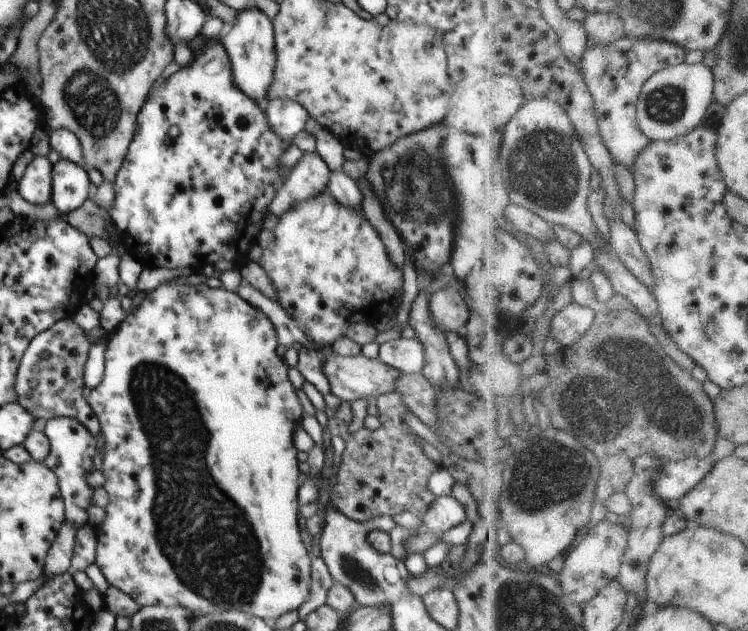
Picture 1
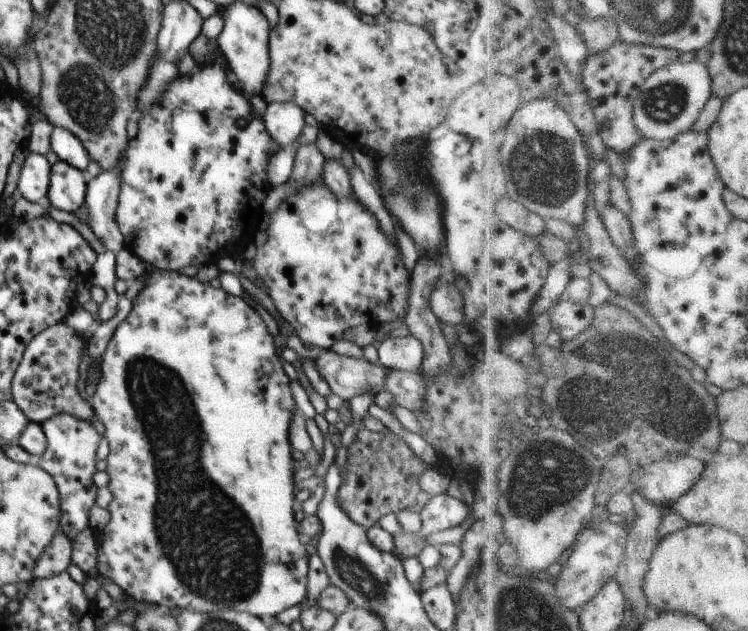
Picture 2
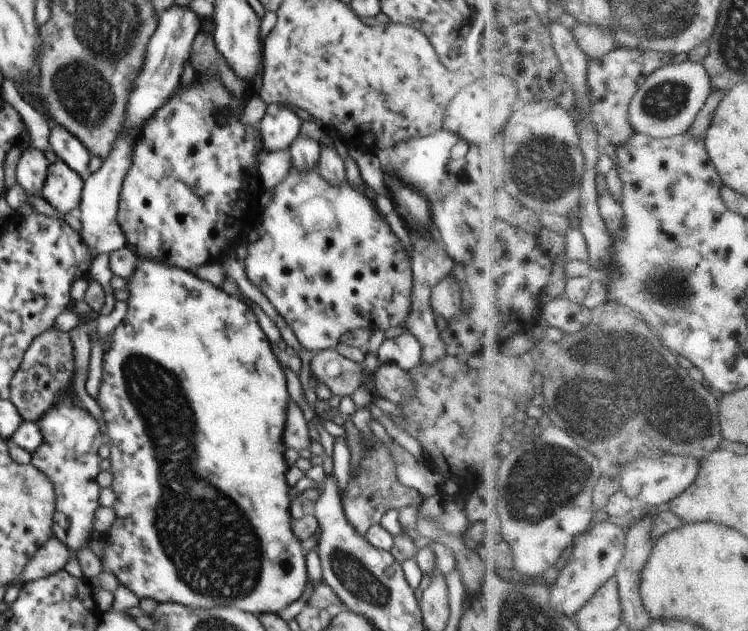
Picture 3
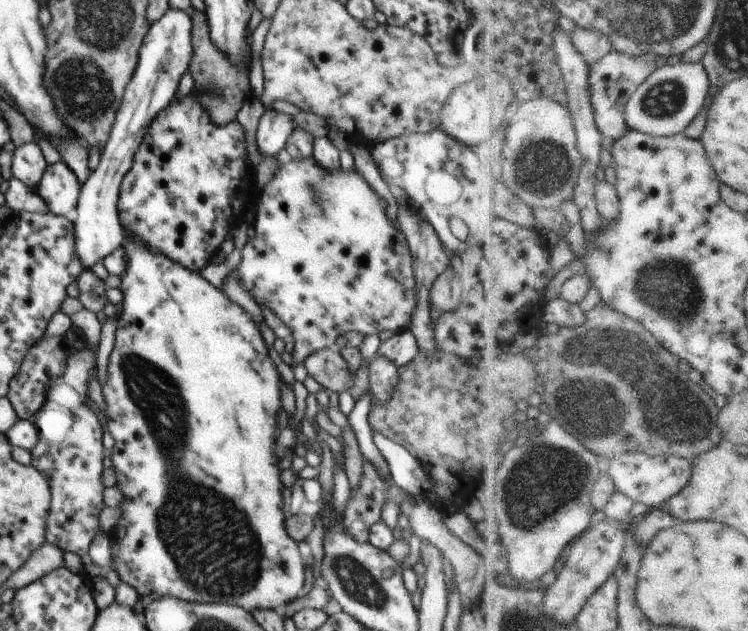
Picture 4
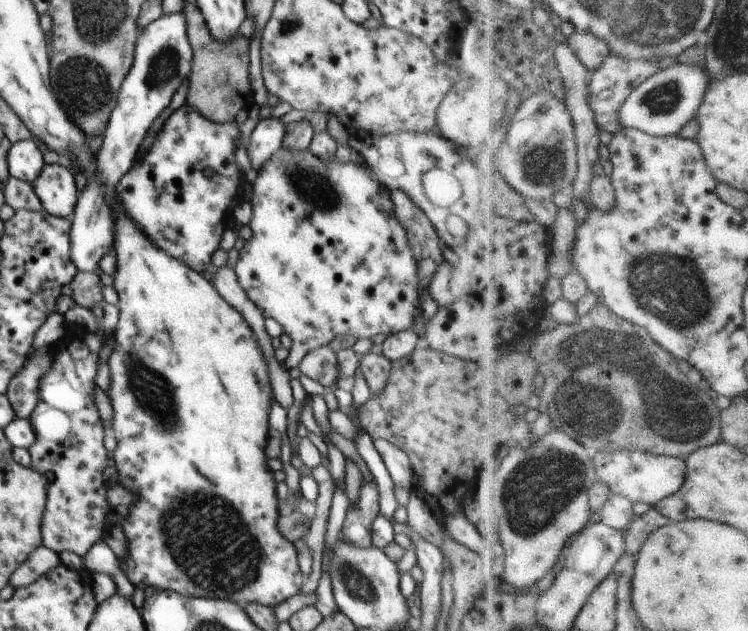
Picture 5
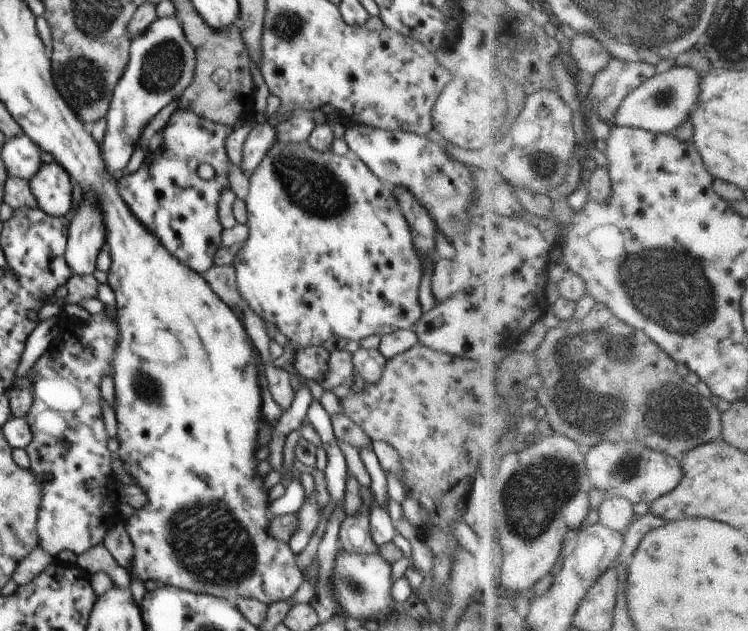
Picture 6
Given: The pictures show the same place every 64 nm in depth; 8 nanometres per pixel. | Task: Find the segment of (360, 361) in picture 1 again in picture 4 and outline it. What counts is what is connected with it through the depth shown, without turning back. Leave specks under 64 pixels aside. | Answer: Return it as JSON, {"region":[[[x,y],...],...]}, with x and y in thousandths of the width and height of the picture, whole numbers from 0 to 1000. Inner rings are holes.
{"region":[[[452,550],[425,555],[414,561],[405,577],[412,596],[428,607],[440,623],[468,621],[471,597],[476,591],[471,591],[463,571],[456,567]]]}

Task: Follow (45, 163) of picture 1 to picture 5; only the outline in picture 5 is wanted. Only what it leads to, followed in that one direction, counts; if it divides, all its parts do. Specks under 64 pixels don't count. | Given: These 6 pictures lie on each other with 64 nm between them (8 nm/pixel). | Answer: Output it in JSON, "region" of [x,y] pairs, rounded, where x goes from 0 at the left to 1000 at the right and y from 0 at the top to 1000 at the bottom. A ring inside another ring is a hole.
{"region":[[[27,222],[15,228],[9,241],[11,269],[13,281],[43,290],[60,263],[56,241],[44,222]]]}

